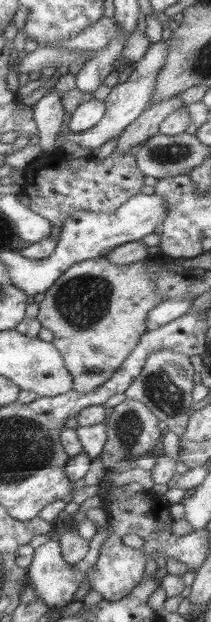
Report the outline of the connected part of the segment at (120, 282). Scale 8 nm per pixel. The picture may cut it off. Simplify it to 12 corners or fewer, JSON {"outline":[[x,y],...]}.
{"outline":[[148,259],[81,260],[37,298],[74,391],[119,370],[161,300]]}

